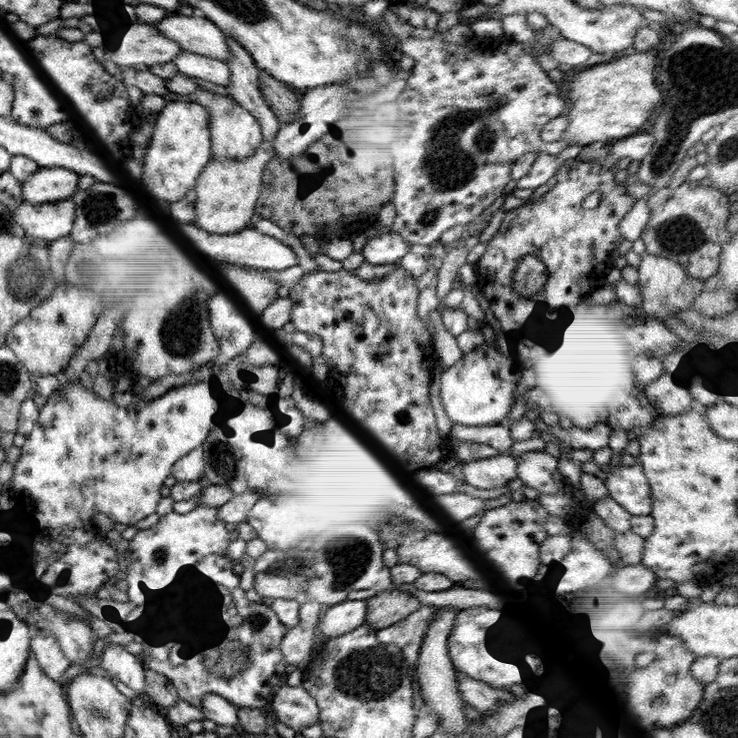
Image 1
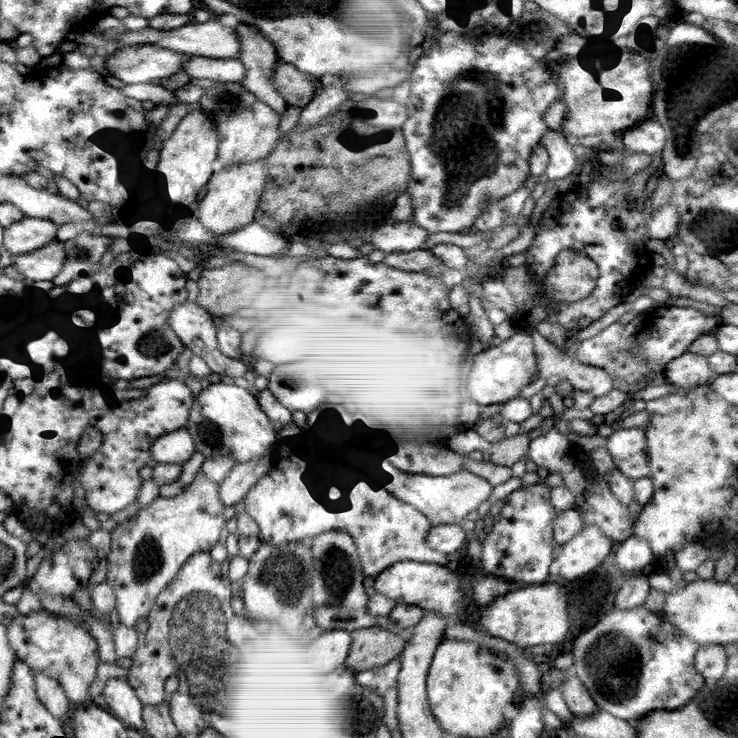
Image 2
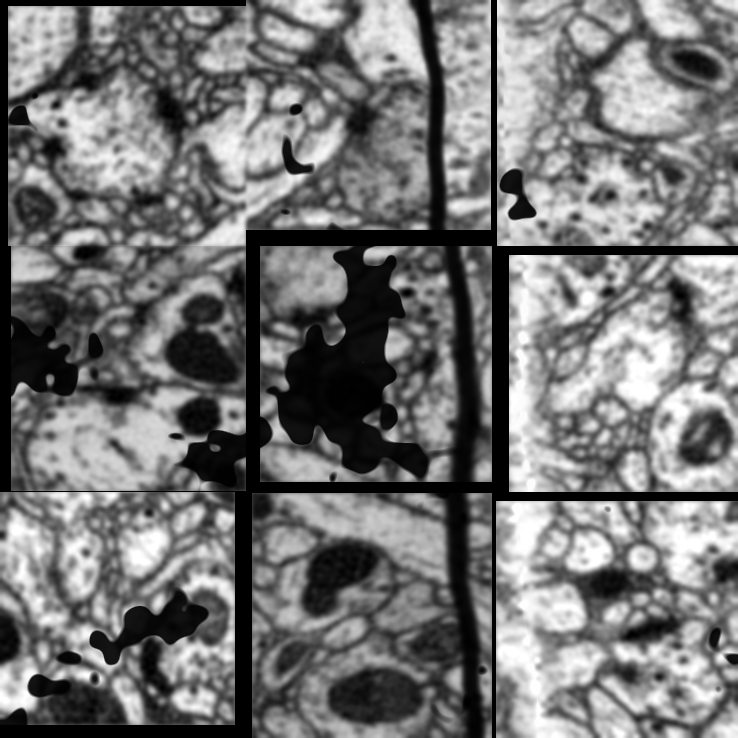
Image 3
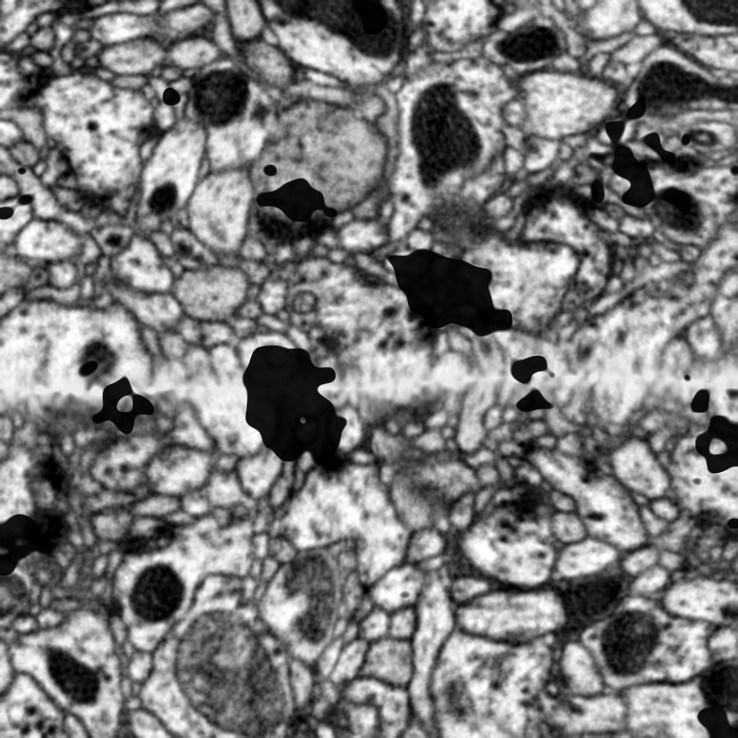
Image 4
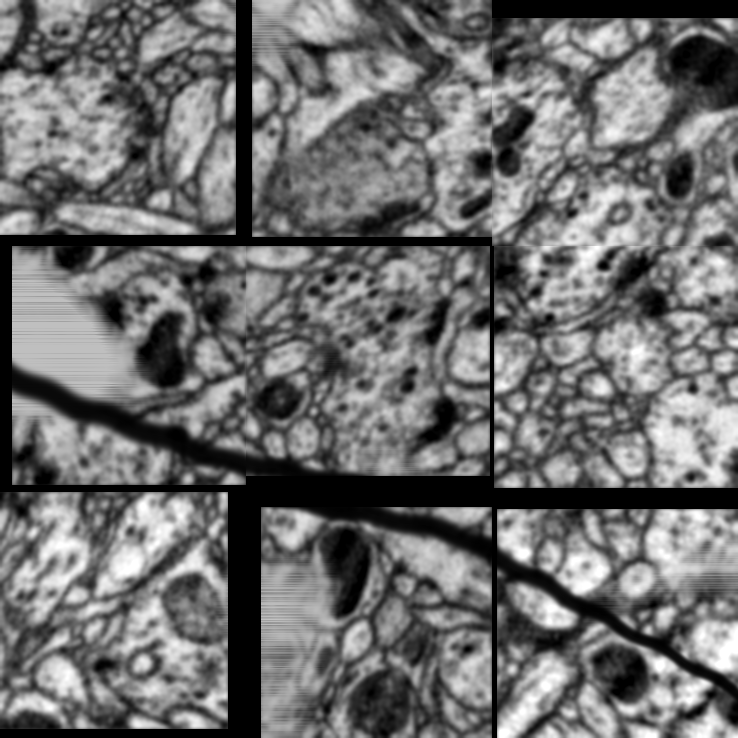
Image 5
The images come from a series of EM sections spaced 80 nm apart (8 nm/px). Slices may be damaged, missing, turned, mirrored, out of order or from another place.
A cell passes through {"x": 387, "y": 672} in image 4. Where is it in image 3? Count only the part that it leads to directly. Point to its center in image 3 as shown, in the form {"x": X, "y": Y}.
{"x": 408, "y": 611}

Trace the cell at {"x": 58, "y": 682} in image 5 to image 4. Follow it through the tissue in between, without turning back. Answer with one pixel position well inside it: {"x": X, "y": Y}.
{"x": 148, "y": 732}

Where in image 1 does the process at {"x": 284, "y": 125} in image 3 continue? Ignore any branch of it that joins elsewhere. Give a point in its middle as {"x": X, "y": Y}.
{"x": 226, "y": 192}

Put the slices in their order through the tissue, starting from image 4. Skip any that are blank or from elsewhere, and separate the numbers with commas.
4, 2, 1, 5, 3

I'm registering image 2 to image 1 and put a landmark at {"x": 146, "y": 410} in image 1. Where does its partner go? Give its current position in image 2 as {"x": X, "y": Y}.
{"x": 128, "y": 401}

